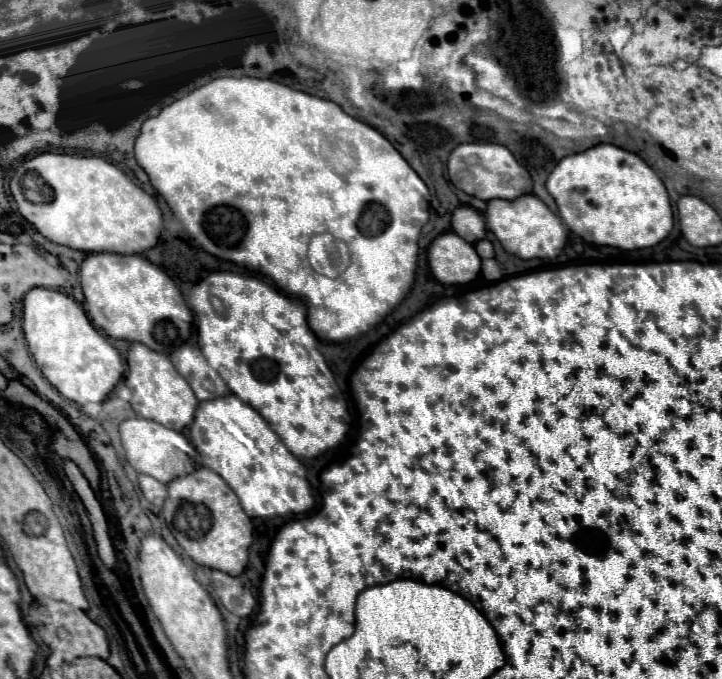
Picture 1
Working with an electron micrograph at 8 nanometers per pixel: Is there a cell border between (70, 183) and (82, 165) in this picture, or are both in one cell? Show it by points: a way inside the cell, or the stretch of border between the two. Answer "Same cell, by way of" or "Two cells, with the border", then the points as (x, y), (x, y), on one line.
Same cell, by way of (81, 176)

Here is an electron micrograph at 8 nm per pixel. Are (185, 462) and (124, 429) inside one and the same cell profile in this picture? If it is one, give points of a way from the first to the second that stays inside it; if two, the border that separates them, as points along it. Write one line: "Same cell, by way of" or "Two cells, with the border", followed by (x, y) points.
Same cell, by way of (149, 440)

